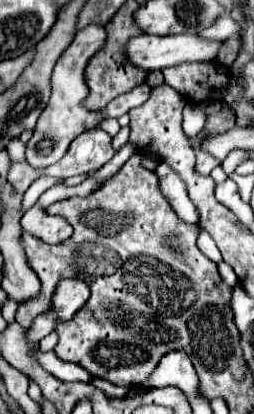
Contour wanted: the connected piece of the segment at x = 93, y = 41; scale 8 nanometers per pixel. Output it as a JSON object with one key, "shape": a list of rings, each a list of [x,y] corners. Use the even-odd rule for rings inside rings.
{"shape":[[[96,24],[86,26],[84,30],[76,32],[72,44],[58,58],[58,62],[54,66],[54,72],[52,72],[50,102],[38,118],[32,140],[26,144],[26,160],[32,168],[46,168],[50,164],[56,164],[68,152],[68,146],[76,136],[80,136],[86,130],[92,130],[102,118],[120,118],[122,114],[130,112],[136,106],[142,106],[148,100],[150,86],[144,82],[144,84],[136,86],[132,92],[126,92],[126,94],[114,98],[112,102],[108,102],[104,106],[104,110],[84,108],[84,100],[88,96],[88,86],[86,86],[86,80],[84,80],[84,68],[86,68],[88,60],[104,46],[104,42],[106,42],[104,26],[96,26]]]}

